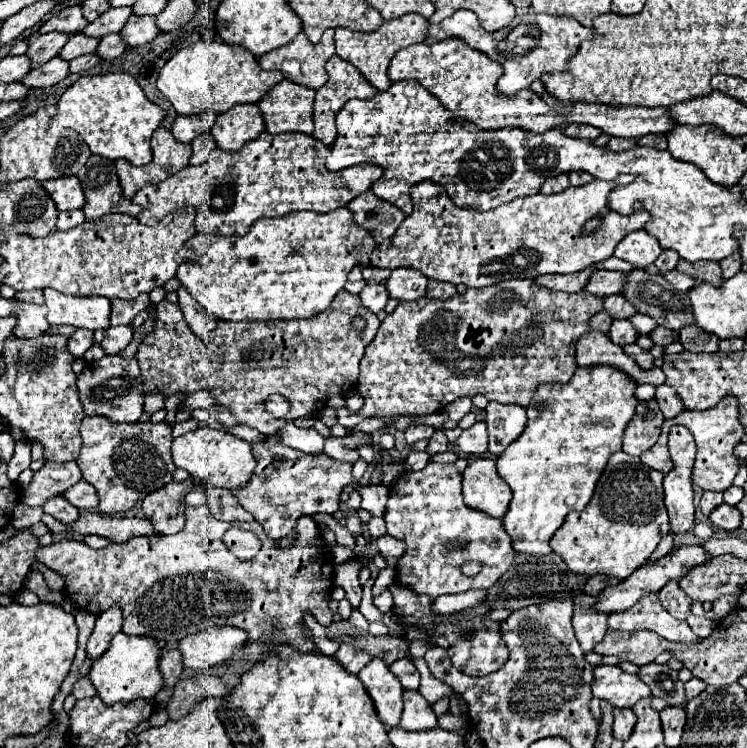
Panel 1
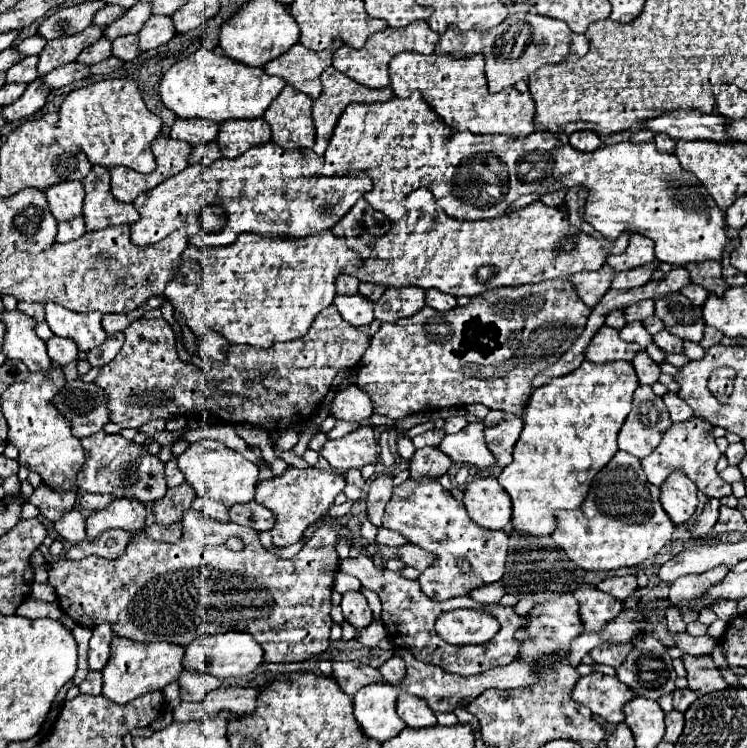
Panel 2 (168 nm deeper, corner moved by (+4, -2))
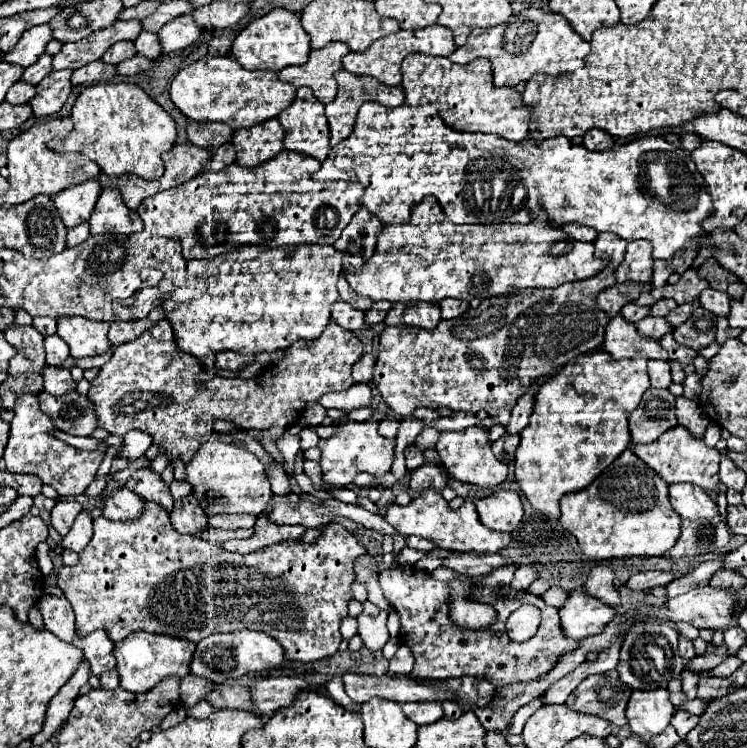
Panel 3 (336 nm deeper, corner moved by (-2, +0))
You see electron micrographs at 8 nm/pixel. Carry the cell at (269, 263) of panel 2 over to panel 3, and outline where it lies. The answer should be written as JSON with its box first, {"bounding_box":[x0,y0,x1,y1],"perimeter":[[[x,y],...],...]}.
{"bounding_box":[163,245,345,357],"perimeter":[[[247,245],[237,247],[212,260],[192,259],[187,262],[188,277],[207,279],[207,289],[199,299],[177,303],[173,299],[163,301],[163,309],[177,337],[177,347],[195,357],[215,355],[219,351],[237,351],[255,355],[261,351],[277,351],[289,347],[297,339],[315,339],[323,333],[331,321],[331,303],[339,299],[337,277],[343,269],[345,253],[333,245],[299,245],[299,247],[261,247]]]}

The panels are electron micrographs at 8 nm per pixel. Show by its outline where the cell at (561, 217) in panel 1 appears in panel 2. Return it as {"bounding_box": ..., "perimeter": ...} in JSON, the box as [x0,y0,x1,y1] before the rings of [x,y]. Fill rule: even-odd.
{"bounding_box":[355,189,629,297],"perimeter":[[[417,189],[409,197],[405,197],[405,207],[407,207],[405,217],[391,225],[391,229],[373,247],[371,257],[365,259],[363,265],[357,269],[355,277],[359,281],[375,283],[385,289],[415,285],[421,289],[439,289],[455,297],[463,297],[463,295],[477,297],[497,287],[541,283],[547,279],[569,277],[579,271],[597,271],[603,267],[609,255],[623,253],[627,247],[627,239],[629,239],[629,235],[621,235],[617,241],[607,241],[605,237],[593,239],[585,235],[583,231],[579,231],[577,227],[573,227],[563,209],[547,207],[541,201],[535,201],[517,213],[489,219],[489,221],[455,221],[447,217],[443,209],[437,205],[435,197],[427,189]],[[479,267],[491,267],[493,275],[487,281],[477,279]]]}

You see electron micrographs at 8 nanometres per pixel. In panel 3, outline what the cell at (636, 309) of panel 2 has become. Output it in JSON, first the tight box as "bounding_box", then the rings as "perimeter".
{"bounding_box":[649,299,677,317],"perimeter":[[[659,299],[657,303],[653,303],[651,305],[651,309],[649,309],[649,315],[651,317],[655,317],[655,315],[659,315],[659,317],[665,317],[669,311],[673,311],[677,307],[677,303],[673,301],[673,299]]]}

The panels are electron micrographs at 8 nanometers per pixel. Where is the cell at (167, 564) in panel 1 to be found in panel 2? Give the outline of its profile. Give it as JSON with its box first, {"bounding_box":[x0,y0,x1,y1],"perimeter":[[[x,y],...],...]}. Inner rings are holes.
{"bounding_box":[49,499,353,663],"perimeter":[[[115,499],[105,511],[95,511],[86,520],[87,539],[95,540],[109,529],[123,529],[133,533],[125,553],[119,559],[103,559],[89,555],[81,561],[55,561],[51,563],[49,583],[57,591],[59,605],[77,625],[93,627],[109,623],[117,637],[133,641],[167,641],[175,645],[189,645],[201,635],[217,635],[227,631],[251,633],[265,651],[267,663],[297,663],[321,655],[329,647],[331,631],[331,591],[335,573],[339,569],[339,555],[335,545],[339,539],[353,543],[351,531],[341,523],[323,523],[303,545],[293,559],[281,559],[271,555],[257,539],[257,531],[241,527],[237,523],[219,523],[203,517],[199,511],[189,509],[185,513],[185,537],[179,543],[159,543],[145,537],[143,515],[147,509],[137,499]],[[229,537],[239,537],[245,543],[243,551],[231,551],[225,547]]]}

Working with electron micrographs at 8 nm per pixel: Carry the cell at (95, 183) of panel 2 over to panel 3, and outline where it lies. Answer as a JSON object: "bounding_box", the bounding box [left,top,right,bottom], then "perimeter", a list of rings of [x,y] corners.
{"bounding_box":[89,187,143,235],"perimeter":[[[105,187],[89,217],[91,233],[123,233],[131,235],[143,231],[143,221],[137,211],[131,211],[117,189]]]}

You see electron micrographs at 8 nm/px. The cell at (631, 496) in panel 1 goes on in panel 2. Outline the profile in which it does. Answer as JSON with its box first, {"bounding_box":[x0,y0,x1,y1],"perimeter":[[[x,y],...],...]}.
{"bounding_box":[551,451,673,571],"perimeter":[[[619,451],[591,481],[585,501],[577,509],[557,511],[557,529],[551,539],[567,553],[567,557],[585,571],[613,571],[621,567],[637,567],[649,557],[655,557],[673,537],[673,521],[663,511],[659,501],[659,487],[647,481],[641,461],[625,451]]]}

